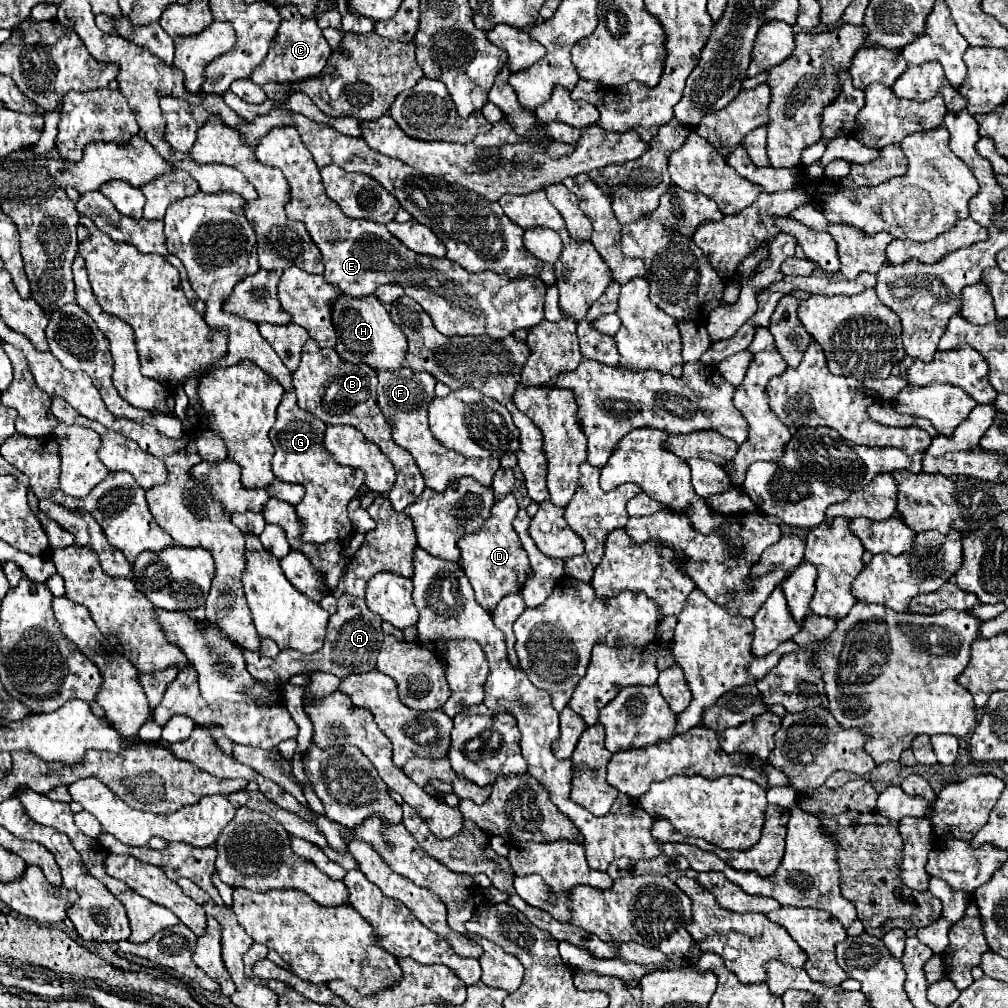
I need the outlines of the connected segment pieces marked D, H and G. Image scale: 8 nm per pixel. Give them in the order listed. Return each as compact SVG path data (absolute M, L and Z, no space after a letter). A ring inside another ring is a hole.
M508 494L504 500L494 504L492 516L488 518L488 524L484 524L484 528L480 528L480 532L458 540L458 548L462 552L460 566L476 592L476 600L480 602L480 606L486 612L492 612L504 596L518 594L522 590L522 586L526 584L528 574L532 572L528 554L524 552L520 538L512 526L516 514L518 514L516 498L512 494Z
M384 284L384 286L376 288L374 296L368 296L368 298L342 296L336 302L336 312L332 312L332 314L334 314L336 334L338 334L336 352L342 356L342 360L346 360L346 362L364 362L370 368L374 368L376 372L404 368L404 362L406 362L406 336L392 322L390 312L382 306L382 304L390 306L394 300L398 300L402 296L404 296L404 290L398 284Z
M286 390L276 412L276 422L270 430L270 440L276 450L272 458L272 472L282 482L294 482L306 488L302 502L296 504L296 512L304 522L302 540L312 544L324 544L330 540L342 542L352 534L352 522L346 506L364 484L364 472L360 468L340 466L324 450L324 432L326 424L312 416L312 412L298 408L296 392Z

